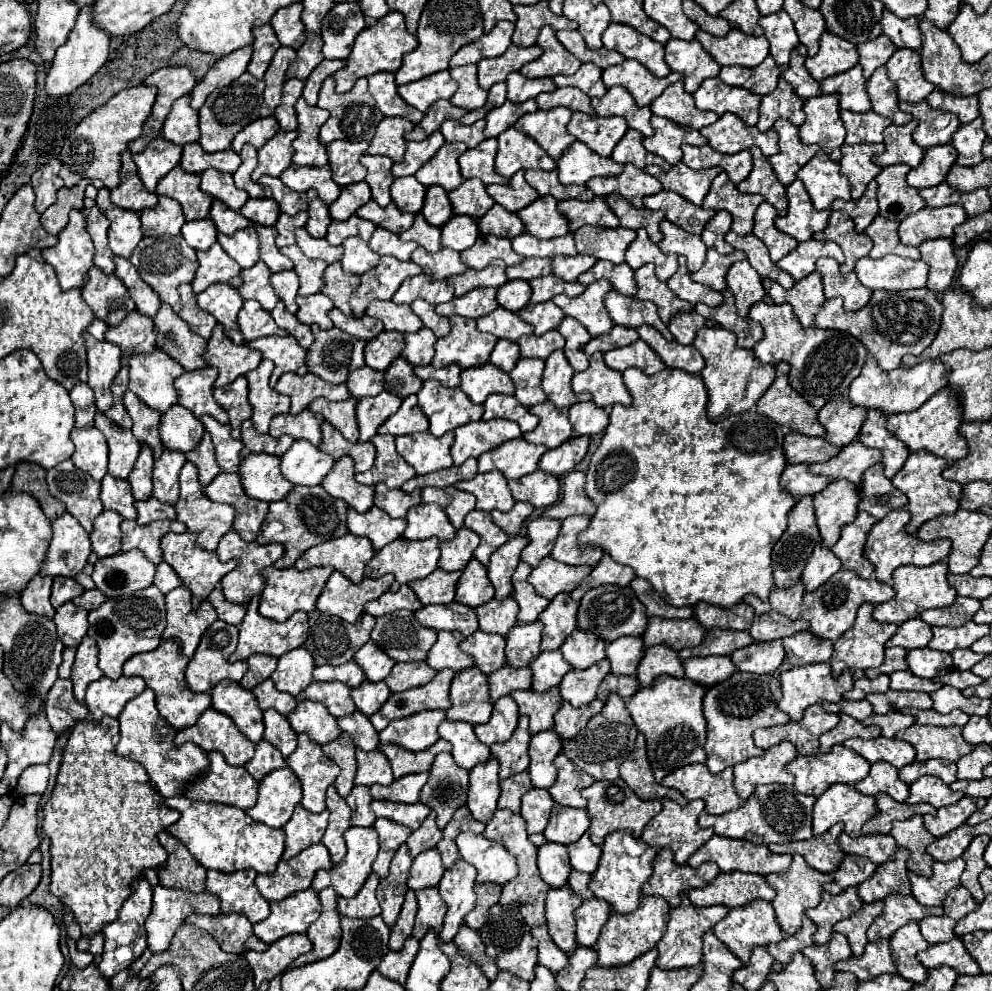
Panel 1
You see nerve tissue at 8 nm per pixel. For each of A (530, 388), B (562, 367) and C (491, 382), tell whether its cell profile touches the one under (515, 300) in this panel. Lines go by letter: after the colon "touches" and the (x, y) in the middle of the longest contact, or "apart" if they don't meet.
A: apart
B: apart
C: apart

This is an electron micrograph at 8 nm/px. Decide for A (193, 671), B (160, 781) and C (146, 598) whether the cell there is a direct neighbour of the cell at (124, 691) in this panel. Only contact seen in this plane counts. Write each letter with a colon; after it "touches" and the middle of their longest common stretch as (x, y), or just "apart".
A: apart
B: touches (130, 699)
C: touches (111, 677)

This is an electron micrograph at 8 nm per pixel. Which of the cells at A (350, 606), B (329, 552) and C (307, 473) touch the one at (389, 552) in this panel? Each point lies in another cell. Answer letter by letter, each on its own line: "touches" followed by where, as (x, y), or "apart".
A: touches (383, 575)
B: touches (368, 563)
C: apart

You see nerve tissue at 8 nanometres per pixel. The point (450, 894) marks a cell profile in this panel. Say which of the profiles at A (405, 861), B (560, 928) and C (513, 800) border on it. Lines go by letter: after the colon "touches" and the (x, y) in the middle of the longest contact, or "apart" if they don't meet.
A: apart
B: apart
C: apart

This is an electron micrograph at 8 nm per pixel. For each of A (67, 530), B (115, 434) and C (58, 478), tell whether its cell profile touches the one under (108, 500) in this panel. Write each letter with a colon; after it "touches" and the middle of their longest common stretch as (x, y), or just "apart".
A: apart
B: touches (116, 477)
C: touches (99, 495)

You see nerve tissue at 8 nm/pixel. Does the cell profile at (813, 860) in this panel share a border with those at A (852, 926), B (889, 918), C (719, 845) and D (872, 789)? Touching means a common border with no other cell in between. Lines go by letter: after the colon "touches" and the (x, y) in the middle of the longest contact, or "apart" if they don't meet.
A: apart
B: apart
C: touches (778, 853)
D: apart

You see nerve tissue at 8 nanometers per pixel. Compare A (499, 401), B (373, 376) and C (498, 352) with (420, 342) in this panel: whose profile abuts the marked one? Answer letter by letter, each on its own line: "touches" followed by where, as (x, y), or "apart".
A: apart
B: apart
C: apart

